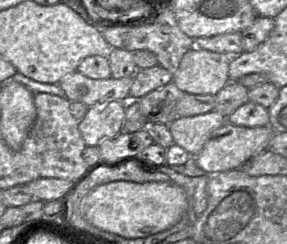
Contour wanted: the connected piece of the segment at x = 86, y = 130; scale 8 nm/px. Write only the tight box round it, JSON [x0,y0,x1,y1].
[78,101,126,146]

